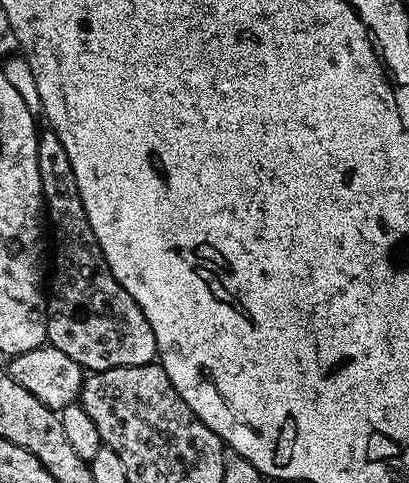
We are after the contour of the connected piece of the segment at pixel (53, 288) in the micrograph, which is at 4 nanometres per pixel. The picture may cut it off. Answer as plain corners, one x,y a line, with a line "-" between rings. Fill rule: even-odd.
53,130
39,131
36,162
40,166
44,212
49,227
50,224
54,227
54,273
48,276
46,302
48,344
68,354
72,361
91,373
155,363
156,334
132,294
128,294
128,290
116,282
112,270
108,270
96,234
88,230
88,214
84,202
80,202
68,150
64,150
64,142
60,142

